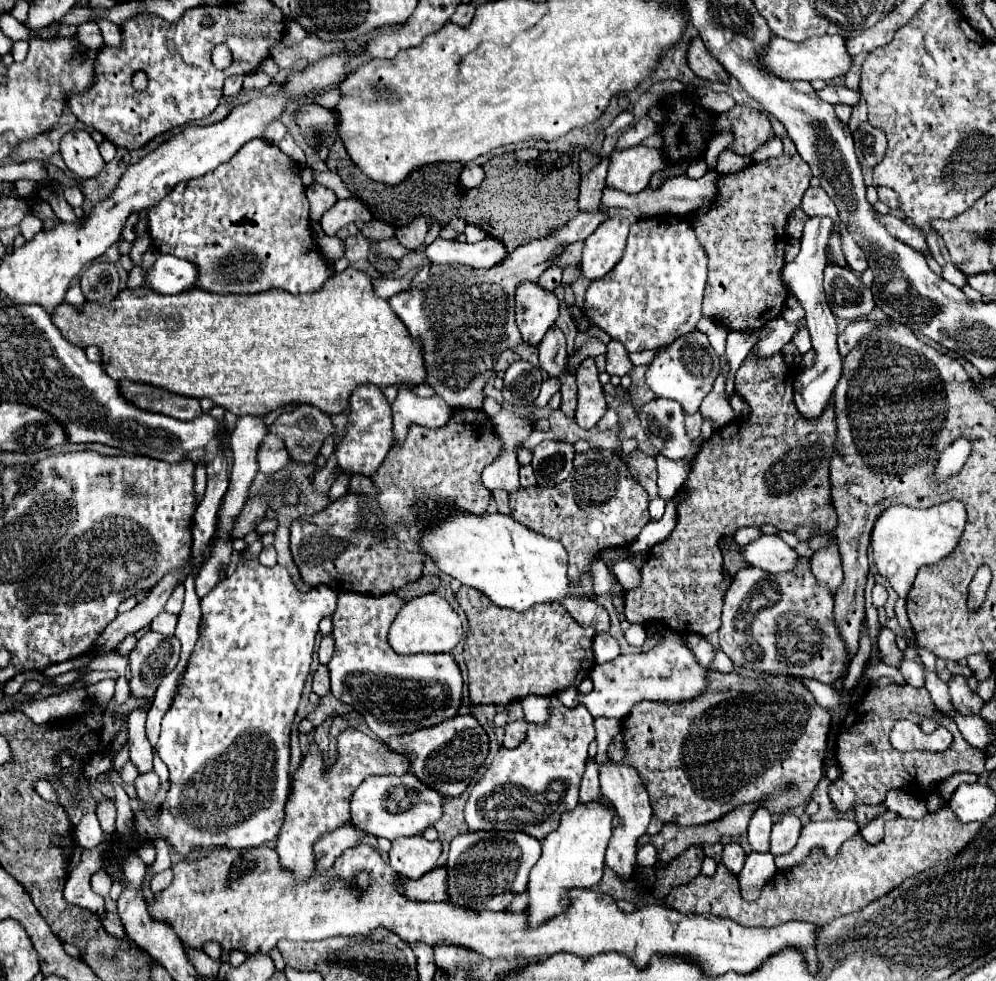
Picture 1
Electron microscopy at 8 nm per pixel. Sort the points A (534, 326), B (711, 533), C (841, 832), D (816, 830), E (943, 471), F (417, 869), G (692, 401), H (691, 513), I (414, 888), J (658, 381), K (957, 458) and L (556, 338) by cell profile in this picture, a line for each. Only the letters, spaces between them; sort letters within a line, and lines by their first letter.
A
B H
C D
E K
F
G J
I
L

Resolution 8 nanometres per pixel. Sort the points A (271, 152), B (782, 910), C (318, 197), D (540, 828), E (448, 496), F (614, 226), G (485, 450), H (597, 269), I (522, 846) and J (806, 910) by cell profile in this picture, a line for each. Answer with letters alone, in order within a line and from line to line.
A
B J
C
D
E G
F H
I

